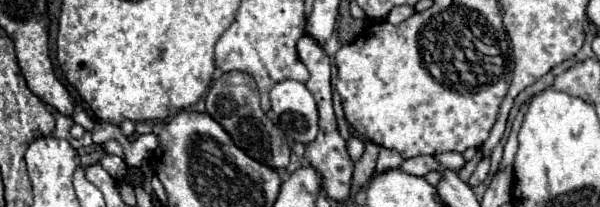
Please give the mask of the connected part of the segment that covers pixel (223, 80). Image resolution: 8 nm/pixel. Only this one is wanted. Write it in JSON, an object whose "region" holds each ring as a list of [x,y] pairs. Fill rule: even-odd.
{"region":[[[226,72],[214,80],[208,96],[206,96],[206,112],[230,134],[234,144],[242,148],[256,162],[274,168],[286,170],[290,164],[288,156],[288,140],[280,128],[264,114],[260,108],[256,82],[242,72]]]}

